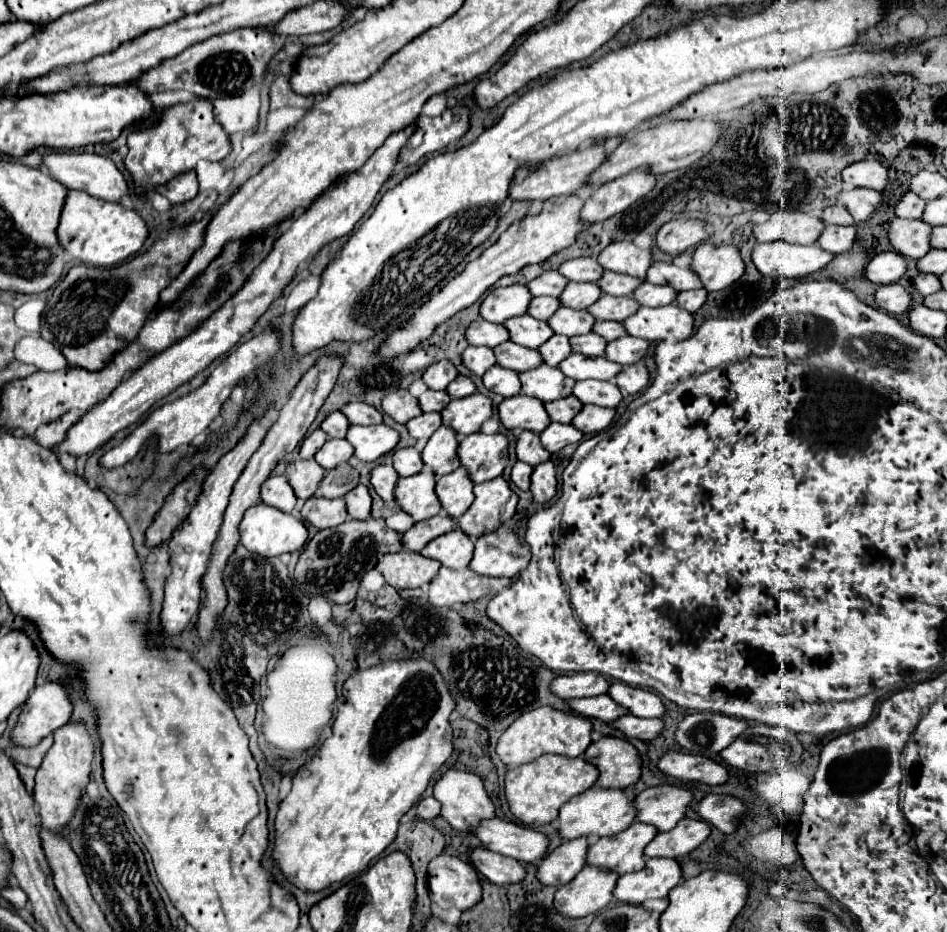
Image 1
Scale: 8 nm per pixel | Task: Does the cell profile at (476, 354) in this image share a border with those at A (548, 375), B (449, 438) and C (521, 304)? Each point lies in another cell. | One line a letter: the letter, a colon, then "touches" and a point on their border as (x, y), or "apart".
A: apart
B: apart
C: apart

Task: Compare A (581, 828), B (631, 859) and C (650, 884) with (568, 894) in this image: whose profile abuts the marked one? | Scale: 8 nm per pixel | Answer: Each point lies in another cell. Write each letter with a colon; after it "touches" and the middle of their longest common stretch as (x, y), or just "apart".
A: apart
B: touches (602, 869)
C: touches (613, 889)

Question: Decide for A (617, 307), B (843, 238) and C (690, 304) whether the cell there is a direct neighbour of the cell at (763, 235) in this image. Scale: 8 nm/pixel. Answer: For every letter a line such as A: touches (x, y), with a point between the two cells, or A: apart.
A: apart
B: touches (820, 234)
C: apart

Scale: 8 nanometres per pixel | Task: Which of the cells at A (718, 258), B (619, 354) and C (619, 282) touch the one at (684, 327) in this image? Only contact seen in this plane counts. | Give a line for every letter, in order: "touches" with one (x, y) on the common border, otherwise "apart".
A: apart
B: touches (638, 337)
C: apart

